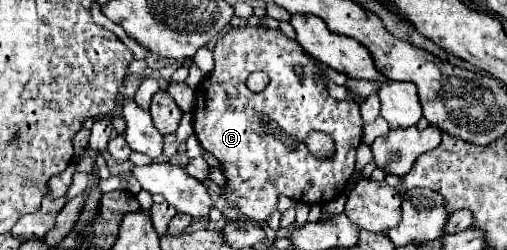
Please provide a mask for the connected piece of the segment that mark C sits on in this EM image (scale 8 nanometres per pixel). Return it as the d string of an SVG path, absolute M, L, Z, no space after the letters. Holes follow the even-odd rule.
M252 25L230 29L216 43L214 61L216 67L208 77L212 91L198 93L198 101L194 107L194 133L200 139L200 145L222 165L222 175L226 177L226 187L222 187L222 195L230 203L230 207L238 209L248 219L262 223L276 209L280 195L308 205L324 205L338 197L346 189L354 173L356 149L362 143L364 121L360 117L358 103L332 99L324 87L326 77L314 65L316 59L310 57L298 41L288 39L282 31ZM296 65L302 65L302 77L294 71ZM254 71L264 71L270 77L270 85L262 93L252 93L246 87L246 79ZM308 131L322 131L330 135L336 143L336 155L332 159L312 157L304 143Z

